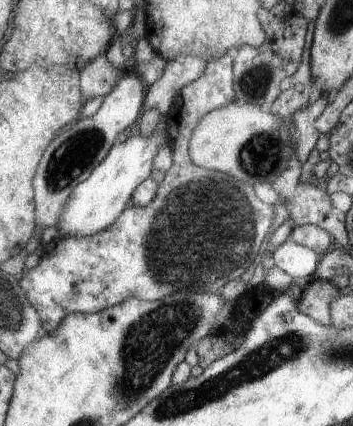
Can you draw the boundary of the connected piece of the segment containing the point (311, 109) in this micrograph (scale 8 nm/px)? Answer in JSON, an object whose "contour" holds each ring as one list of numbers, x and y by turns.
{"contour":[[313,95,310,103,293,113,293,123,296,130,297,158,303,163,308,152,314,148,319,131,315,128,315,119,322,113,330,99,329,95]]}

